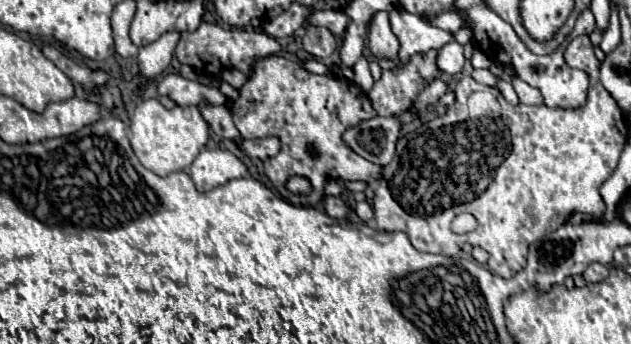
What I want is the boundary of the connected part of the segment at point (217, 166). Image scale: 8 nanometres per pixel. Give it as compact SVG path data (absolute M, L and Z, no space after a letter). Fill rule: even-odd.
M204 148L188 170L198 192L214 190L234 178L248 176L248 168L228 150L208 150Z

